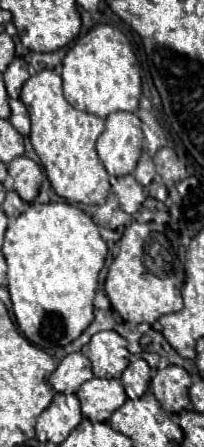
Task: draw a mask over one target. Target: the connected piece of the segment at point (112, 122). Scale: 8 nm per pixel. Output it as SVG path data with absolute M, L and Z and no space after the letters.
M116 111L106 117L106 129L96 141L96 151L110 175L128 175L140 159L142 141L142 121L134 113Z

